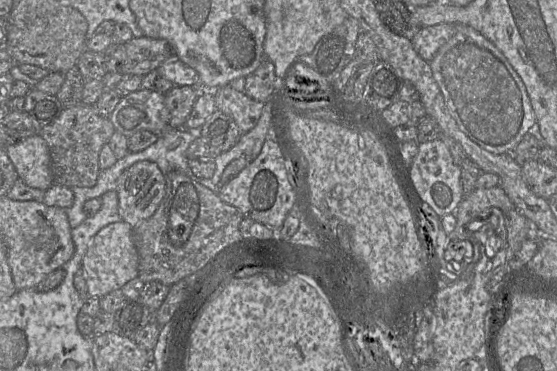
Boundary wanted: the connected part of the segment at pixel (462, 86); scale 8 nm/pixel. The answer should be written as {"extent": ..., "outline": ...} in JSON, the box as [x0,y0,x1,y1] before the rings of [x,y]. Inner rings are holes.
{"extent":[429,25,536,154],"outline":[[[457,25],[455,34],[429,62],[433,77],[459,129],[494,154],[511,154],[523,137],[536,129],[527,89],[504,54],[478,31]]]}

